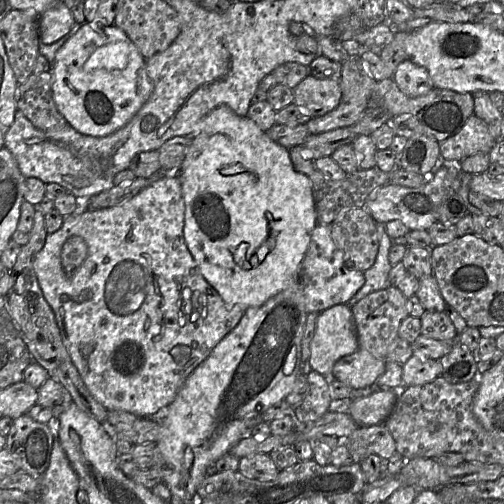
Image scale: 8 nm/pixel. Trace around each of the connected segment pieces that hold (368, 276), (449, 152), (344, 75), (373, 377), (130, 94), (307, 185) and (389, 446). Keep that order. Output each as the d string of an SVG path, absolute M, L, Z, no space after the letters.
M376 222L379 237L379 250L374 264L364 271L365 283L347 303L350 307L366 297L368 294L389 288L391 286L388 275L392 265L389 261L391 238L385 231L385 224Z
M473 114L455 135L439 142L441 161L460 163L476 153L489 154L495 142L487 125Z
M351 54L342 63L341 78L338 83L342 92L339 105L323 116L310 118L306 123L309 134L317 135L337 128L351 127L355 124L368 107L368 100L377 81L366 71L366 65L360 55Z
M364 349L340 358L333 367L333 376L336 380L353 389L373 389L377 379L384 373L386 359L375 357Z
M83 23L56 52L50 70L53 100L67 124L92 137L106 137L124 127L153 92L145 60L125 32L116 26Z
M219 106L197 123L196 134L192 138L192 143L179 171L179 179L185 204L183 233L186 245L205 280L225 302L240 305L245 309L259 307L289 286L295 278L297 279L298 268L307 249L311 233L317 225L317 219L311 181L308 176L295 170L289 149L271 140L267 133L262 131L248 116L239 116L228 106Z
M384 423L359 426L342 443L348 448L354 463L360 463L370 455L388 460L396 453L395 440Z

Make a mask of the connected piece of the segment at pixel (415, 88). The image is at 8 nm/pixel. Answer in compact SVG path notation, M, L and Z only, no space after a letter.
M409 59L403 60L397 66L392 78L409 97L423 96L434 88L427 69Z

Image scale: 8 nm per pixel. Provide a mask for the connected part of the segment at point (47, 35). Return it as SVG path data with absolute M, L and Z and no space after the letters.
M57 3L38 16L39 39L50 45L67 35L78 25L73 19L71 9L65 3Z

